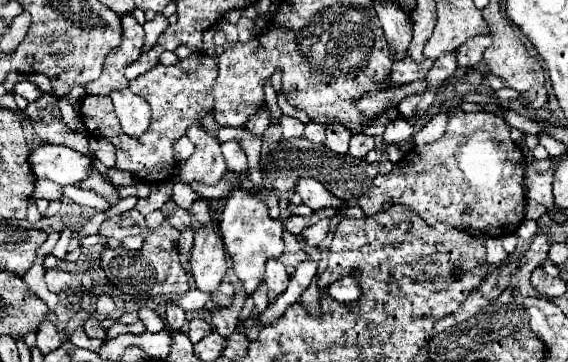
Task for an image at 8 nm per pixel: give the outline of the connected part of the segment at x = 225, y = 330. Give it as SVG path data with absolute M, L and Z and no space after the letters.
M236 291L236 297L234 297L234 303L230 307L220 307L220 309L212 309L210 311L210 321L214 325L214 329L226 337L230 337L234 331L236 331L236 325L238 325L238 313L240 313L240 305L244 305L246 297L240 291Z

